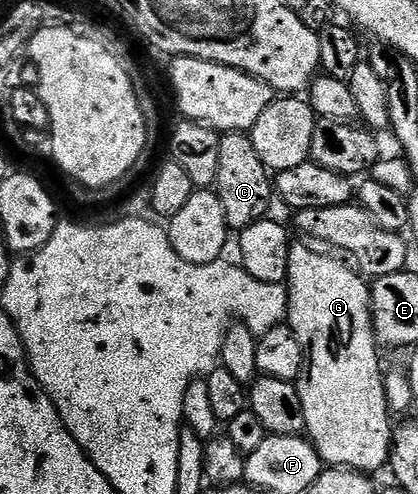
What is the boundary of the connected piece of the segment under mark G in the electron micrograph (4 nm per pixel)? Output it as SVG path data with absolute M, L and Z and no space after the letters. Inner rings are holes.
M307 243L292 244L287 268L287 320L303 352L303 374L297 382L301 411L305 411L305 433L324 466L351 469L374 475L388 464L393 436L393 415L385 399L384 370L379 370L380 346L371 326L371 286L346 260L334 261L314 253Z

